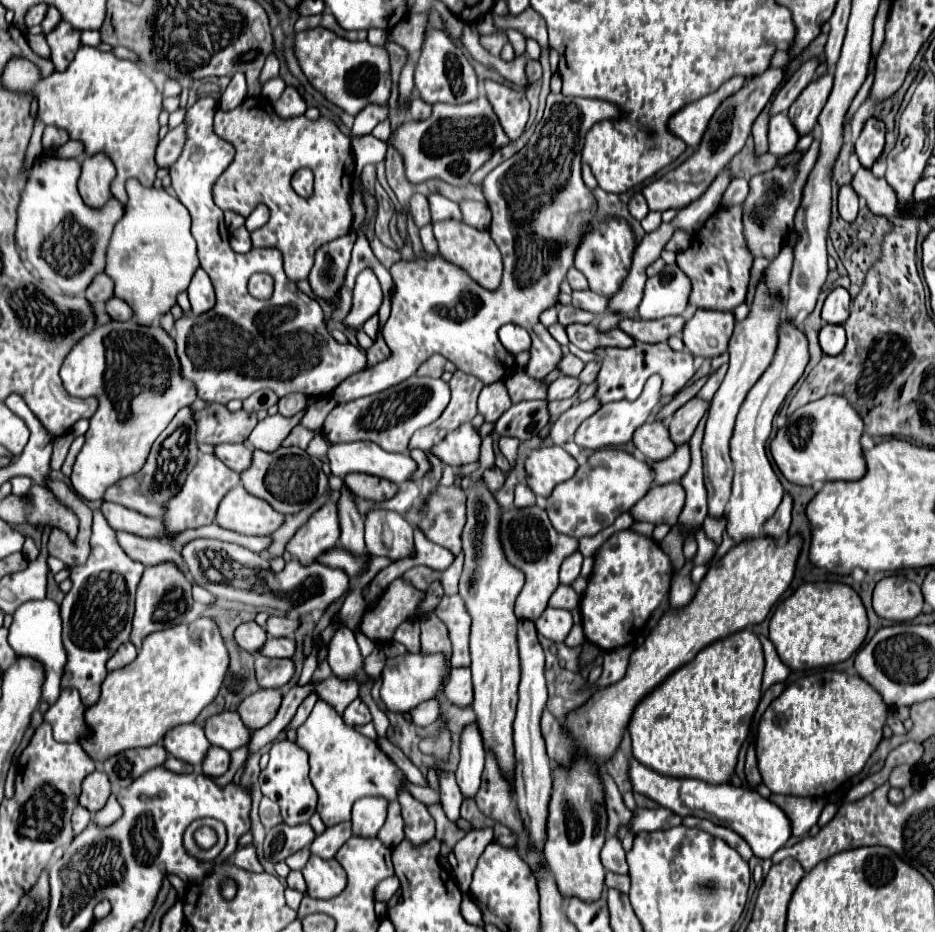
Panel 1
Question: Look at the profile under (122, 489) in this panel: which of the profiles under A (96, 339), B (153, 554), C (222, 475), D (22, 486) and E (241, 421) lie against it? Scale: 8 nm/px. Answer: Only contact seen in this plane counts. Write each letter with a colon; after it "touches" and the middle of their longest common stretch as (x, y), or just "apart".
A: touches (147, 456)
B: apart
C: touches (181, 486)
D: apart
E: touches (196, 428)

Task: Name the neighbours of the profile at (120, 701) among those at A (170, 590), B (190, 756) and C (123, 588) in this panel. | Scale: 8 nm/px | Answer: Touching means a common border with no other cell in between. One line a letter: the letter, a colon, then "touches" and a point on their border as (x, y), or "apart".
A: touches (161, 629)
B: touches (175, 728)
C: touches (100, 691)

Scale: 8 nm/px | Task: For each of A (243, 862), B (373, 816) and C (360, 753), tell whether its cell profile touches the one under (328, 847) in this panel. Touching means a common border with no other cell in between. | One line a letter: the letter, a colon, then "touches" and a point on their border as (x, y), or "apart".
A: apart
B: touches (351, 828)
C: touches (338, 823)

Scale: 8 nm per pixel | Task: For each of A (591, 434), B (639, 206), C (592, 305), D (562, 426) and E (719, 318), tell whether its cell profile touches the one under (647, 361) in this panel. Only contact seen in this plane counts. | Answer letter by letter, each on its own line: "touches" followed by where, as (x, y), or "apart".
A: touches (641, 390)
B: apart
C: apart
D: touches (597, 400)
E: touches (690, 352)

